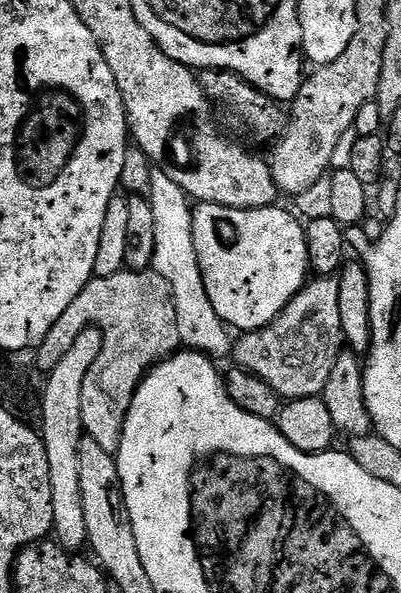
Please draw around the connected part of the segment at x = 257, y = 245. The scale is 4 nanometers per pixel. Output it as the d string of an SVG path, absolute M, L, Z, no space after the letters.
M198 204L193 210L195 251L203 283L207 287L207 299L211 299L215 315L219 315L219 319L224 321L230 330L250 333L267 327L281 314L283 307L291 303L291 299L306 285L310 276L305 225L292 212L289 214L281 208L268 205L265 209L232 209Z

